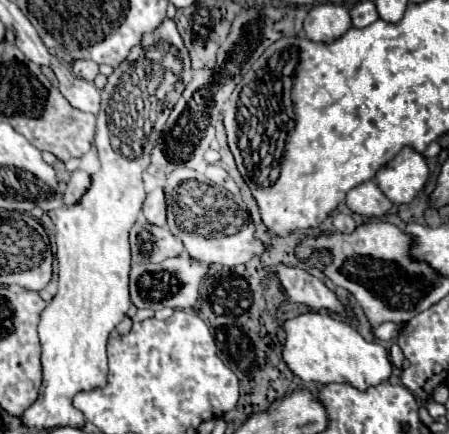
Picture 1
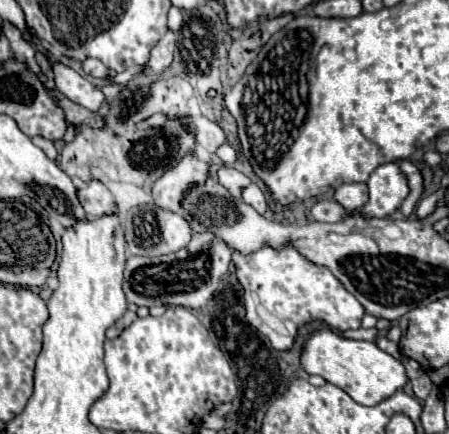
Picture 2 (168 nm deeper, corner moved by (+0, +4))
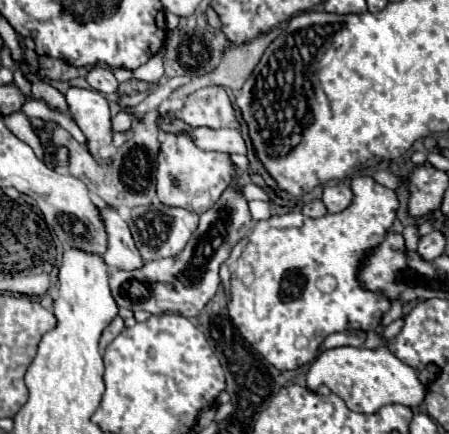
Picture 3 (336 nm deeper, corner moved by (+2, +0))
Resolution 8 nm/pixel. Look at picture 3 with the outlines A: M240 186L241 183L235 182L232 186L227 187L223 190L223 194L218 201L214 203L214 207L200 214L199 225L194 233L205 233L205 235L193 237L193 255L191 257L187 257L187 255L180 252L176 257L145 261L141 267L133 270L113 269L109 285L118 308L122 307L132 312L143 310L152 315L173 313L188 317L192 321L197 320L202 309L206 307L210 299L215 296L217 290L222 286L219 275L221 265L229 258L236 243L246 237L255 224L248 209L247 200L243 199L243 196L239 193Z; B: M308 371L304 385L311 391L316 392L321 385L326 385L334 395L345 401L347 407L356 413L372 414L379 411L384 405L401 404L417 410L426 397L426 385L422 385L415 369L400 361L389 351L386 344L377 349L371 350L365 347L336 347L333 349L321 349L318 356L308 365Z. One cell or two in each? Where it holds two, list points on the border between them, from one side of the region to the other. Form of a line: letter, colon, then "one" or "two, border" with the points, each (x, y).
A: one
B: one

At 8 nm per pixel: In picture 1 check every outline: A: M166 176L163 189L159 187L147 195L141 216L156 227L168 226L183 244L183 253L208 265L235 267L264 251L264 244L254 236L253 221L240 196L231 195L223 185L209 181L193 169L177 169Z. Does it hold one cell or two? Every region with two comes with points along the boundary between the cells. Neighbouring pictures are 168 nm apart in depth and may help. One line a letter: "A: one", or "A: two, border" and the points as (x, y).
A: two, border (163, 189), (165, 207), (166, 225)

